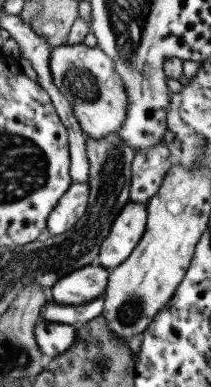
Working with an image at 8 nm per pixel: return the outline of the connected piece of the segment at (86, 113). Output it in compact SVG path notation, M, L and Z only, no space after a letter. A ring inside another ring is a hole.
M64 44L49 51L49 69L52 84L71 104L71 113L84 136L101 139L117 132L126 118L127 95L110 57L96 46Z

